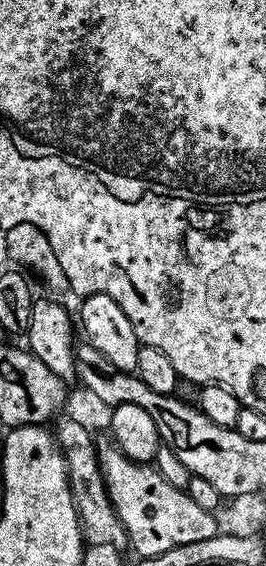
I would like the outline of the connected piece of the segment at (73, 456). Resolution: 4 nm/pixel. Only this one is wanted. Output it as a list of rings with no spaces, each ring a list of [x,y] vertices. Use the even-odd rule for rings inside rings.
[[[62,417],[54,422],[56,425],[53,425],[53,432],[55,442],[63,450],[63,458],[67,464],[69,487],[79,516],[79,525],[83,529],[83,540],[88,546],[112,545],[115,549],[126,550],[129,545],[127,532],[109,499],[107,485],[103,481],[103,472],[99,470],[96,438],[94,436],[91,438],[90,431],[77,418]]]

